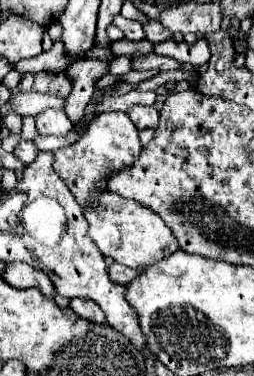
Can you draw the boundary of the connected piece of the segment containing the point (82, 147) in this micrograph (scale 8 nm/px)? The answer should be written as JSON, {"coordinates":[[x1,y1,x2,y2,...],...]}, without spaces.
{"coordinates":[[122,111,100,113,90,123,88,131,84,133,84,137,78,143,74,143,66,149,58,149,54,153,54,171,64,179,64,183,76,197,78,205,82,209,86,209,86,205,90,205,92,197,98,197,100,193,106,191,108,179,112,175,116,175,120,169,132,165,136,161,136,157,140,157,140,151,142,151,142,143,138,137,138,129,134,127,134,123,130,121,130,117,126,113,122,113]]}

